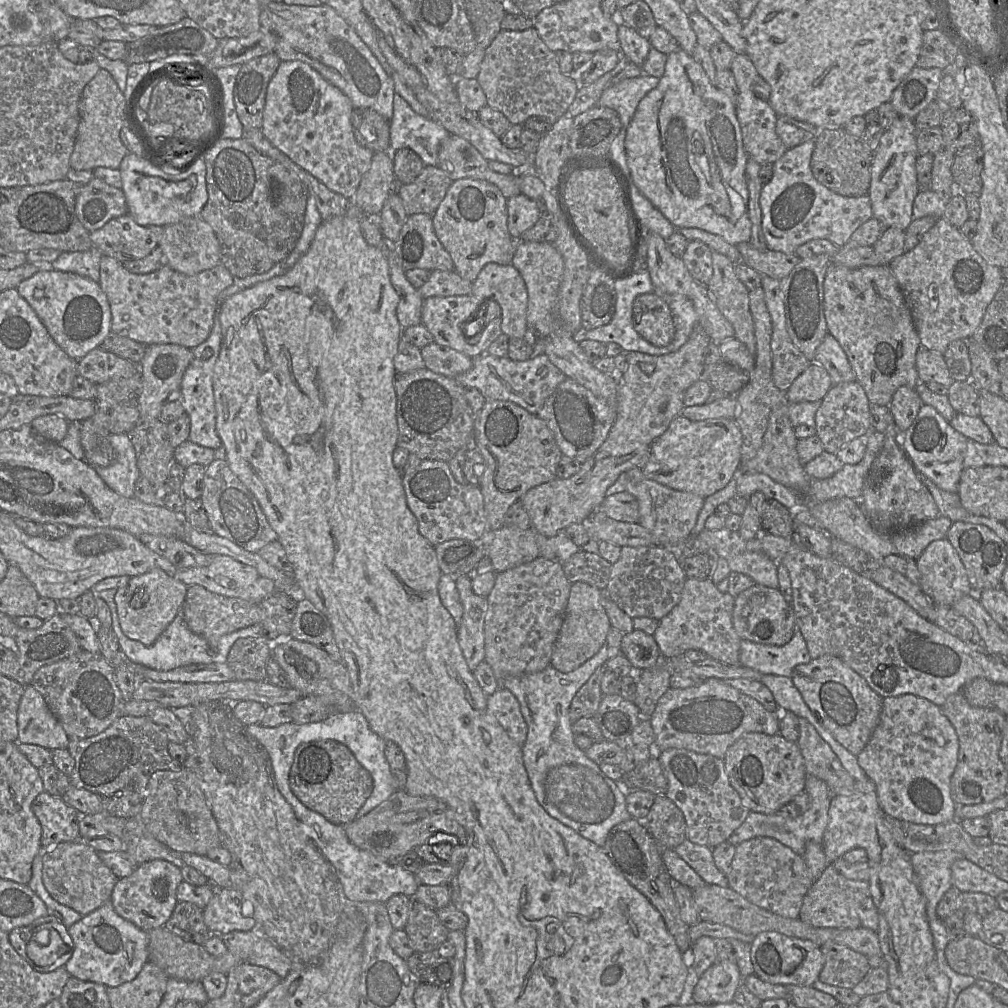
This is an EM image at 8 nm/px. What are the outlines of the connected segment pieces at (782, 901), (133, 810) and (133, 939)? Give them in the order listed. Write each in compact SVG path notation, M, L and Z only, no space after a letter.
M755 837L738 844L727 878L728 887L751 903L791 919L799 918L804 897L814 883L803 857L770 837Z
M120 715L103 732L84 739L69 739L67 750L75 761L70 785L96 794L104 812L129 819L139 816L148 795L148 782L156 771L185 768L168 752L167 734L148 715Z
M79 841L62 842L50 849L44 849L42 861L42 880L51 897L83 915L78 922L68 928L74 943L73 954L64 966L69 975L106 987L116 987L136 978L148 961L149 930L140 929L116 913L111 895L119 878L102 862L94 848Z

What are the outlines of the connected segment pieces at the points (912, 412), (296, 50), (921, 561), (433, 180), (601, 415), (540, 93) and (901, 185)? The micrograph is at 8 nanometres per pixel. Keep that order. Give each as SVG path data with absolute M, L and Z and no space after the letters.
M901 386L895 391L889 409L900 433L911 426L922 404L920 396L913 388Z
M270 2L263 6L260 25L277 36L274 53L281 61L299 60L339 88L354 108L370 108L389 122L393 116L394 82L357 33L327 4L317 7Z
M947 538L931 542L916 562L921 575L920 587L935 605L952 606L959 598L974 593L966 569Z
M424 166L412 183L398 185L397 193L408 216L419 213L432 216L452 182L438 167Z
M566 378L547 398L537 416L551 430L562 455L583 463L607 438L615 421L616 411L581 384Z
M532 27L523 31L500 30L485 55L476 80L487 100L487 106L501 112L512 125L523 125L531 117L544 118L550 125L568 110L580 87L574 75L564 75L559 68L556 52L551 51Z
M899 115L884 131L871 163L870 197L873 217L886 228L905 231L913 221L913 203L919 193L916 160L919 156L916 144L917 128L913 119Z

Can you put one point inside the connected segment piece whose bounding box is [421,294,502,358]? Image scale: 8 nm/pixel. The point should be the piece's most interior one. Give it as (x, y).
(445, 317)

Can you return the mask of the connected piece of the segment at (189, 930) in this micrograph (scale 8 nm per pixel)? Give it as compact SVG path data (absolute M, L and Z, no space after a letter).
M178 901L163 927L185 941L199 945L204 945L212 934L204 922L203 909L191 902Z

